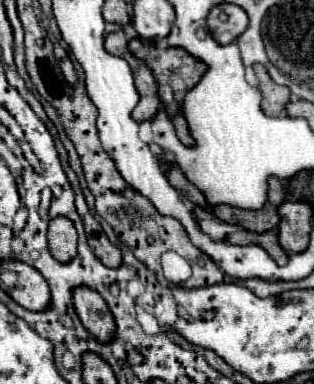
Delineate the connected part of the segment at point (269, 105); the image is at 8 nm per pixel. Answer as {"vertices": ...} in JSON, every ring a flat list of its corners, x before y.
{"vertices":[[254,64,254,72,256,72,258,82,260,82,258,88,262,92,262,110,264,110,264,114,278,116,290,100,290,90,286,86,274,84,262,64]]}

